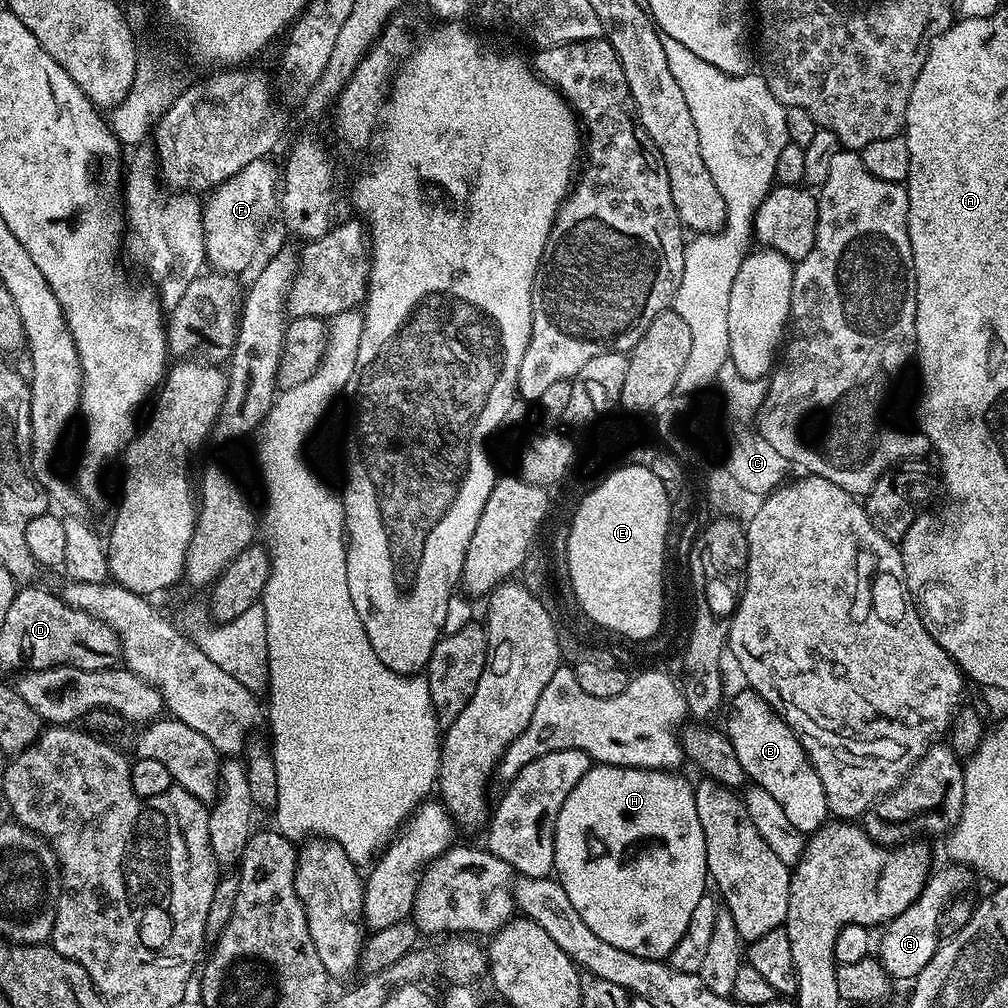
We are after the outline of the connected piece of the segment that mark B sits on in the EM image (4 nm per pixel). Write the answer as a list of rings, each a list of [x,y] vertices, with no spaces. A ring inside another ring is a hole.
[[[743,691],[732,700],[726,735],[734,746],[734,754],[738,754],[738,762],[742,762],[745,777],[768,791],[778,801],[778,806],[782,806],[788,821],[798,826],[800,832],[817,832],[830,816],[826,790],[822,790],[822,778],[818,778],[800,745],[799,736],[787,722],[757,692]]]

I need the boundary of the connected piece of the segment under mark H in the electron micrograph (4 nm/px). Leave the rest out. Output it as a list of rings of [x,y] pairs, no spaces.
[[[597,763],[570,790],[566,802],[562,802],[562,810],[558,810],[558,818],[554,822],[554,865],[555,875],[560,885],[566,890],[566,898],[570,898],[571,905],[602,938],[602,942],[610,942],[610,946],[618,946],[618,950],[626,950],[630,954],[638,954],[638,958],[647,960],[667,961],[668,955],[678,946],[678,942],[686,934],[686,926],[690,926],[690,914],[694,914],[694,906],[698,906],[698,898],[706,895],[707,884],[710,884],[708,863],[706,862],[706,838],[702,834],[702,822],[698,822],[696,809],[696,794],[693,785],[687,784],[682,777],[676,776],[675,771],[658,768],[623,768],[617,764]]]

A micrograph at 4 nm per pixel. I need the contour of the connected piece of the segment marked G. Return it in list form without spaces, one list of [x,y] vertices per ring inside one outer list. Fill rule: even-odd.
[[[948,866],[952,868],[937,867],[929,875],[928,881],[924,883],[922,894],[902,914],[898,914],[883,929],[884,937],[878,940],[878,959],[880,965],[886,969],[893,981],[908,980],[915,981],[918,975],[934,958],[936,949],[942,943],[940,936],[940,920],[945,919],[946,909],[968,888],[973,873],[964,866]],[[940,868],[940,869],[939,869]],[[972,875],[972,876],[971,876]],[[880,948],[880,952],[879,952]]]

